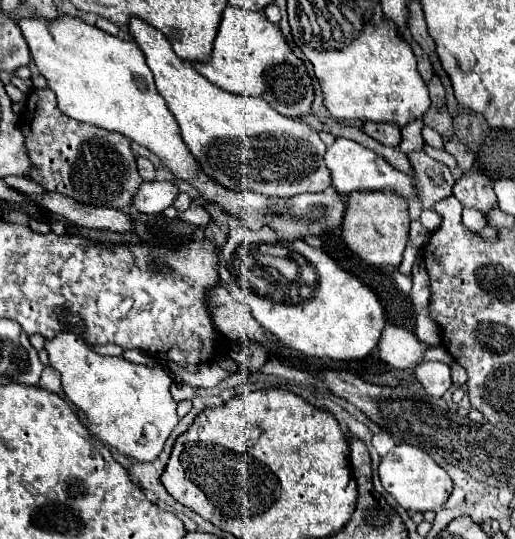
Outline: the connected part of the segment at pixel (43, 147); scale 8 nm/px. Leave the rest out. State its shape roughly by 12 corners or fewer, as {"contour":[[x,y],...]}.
{"contour":[[29,92],[19,128],[45,190],[127,208],[143,180],[123,134]]}

